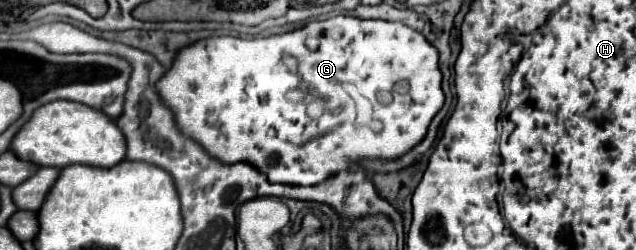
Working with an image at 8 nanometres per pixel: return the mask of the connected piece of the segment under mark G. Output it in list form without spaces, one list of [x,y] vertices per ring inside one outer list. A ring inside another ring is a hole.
[[[336,16],[324,22],[308,22],[304,28],[298,28],[288,34],[276,34],[269,37],[254,39],[232,38],[232,36],[214,36],[208,40],[200,40],[188,48],[182,48],[172,64],[172,68],[158,80],[158,94],[162,102],[174,112],[176,124],[196,142],[200,142],[214,158],[220,158],[220,162],[248,162],[256,166],[260,172],[268,176],[270,182],[280,182],[280,184],[316,184],[328,178],[328,174],[338,174],[340,170],[348,170],[350,166],[356,166],[356,160],[362,156],[380,156],[380,158],[398,158],[400,154],[406,154],[414,142],[420,142],[424,138],[424,130],[428,130],[428,122],[436,116],[436,112],[444,104],[444,92],[440,88],[442,74],[438,70],[438,54],[432,44],[426,42],[426,38],[408,28],[402,22],[386,22],[386,20],[358,20],[352,16]],[[286,58],[292,58],[298,62],[296,70],[290,72],[285,64]],[[304,86],[307,90],[318,92],[320,100],[325,104],[325,112],[320,118],[315,119],[315,98],[306,94],[301,101],[293,101],[286,97],[291,91],[298,90]]]

